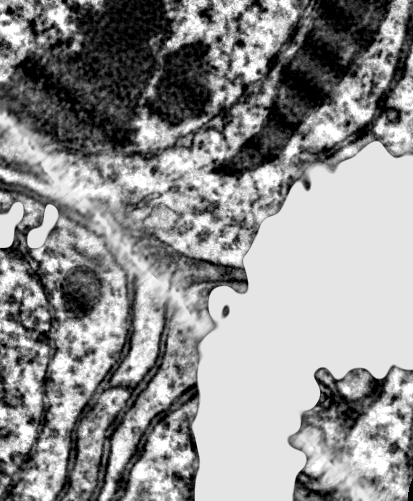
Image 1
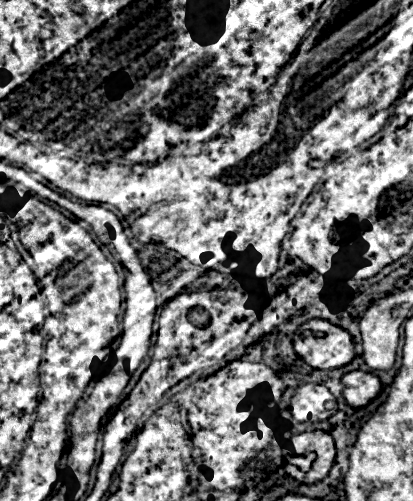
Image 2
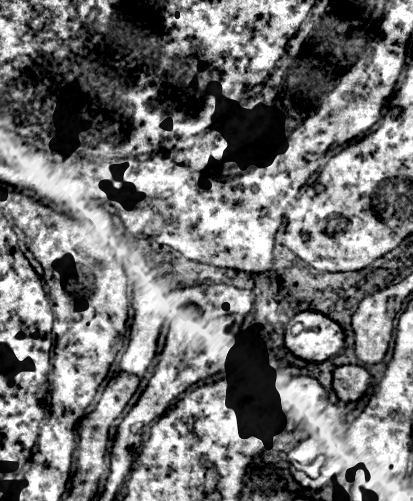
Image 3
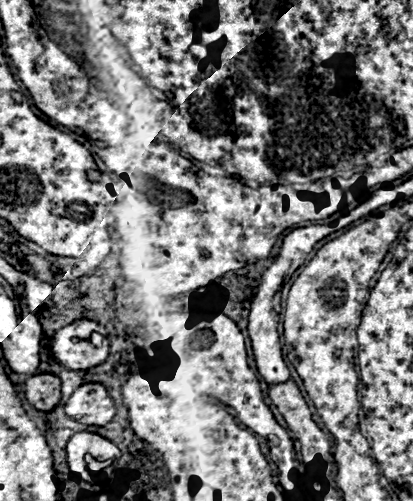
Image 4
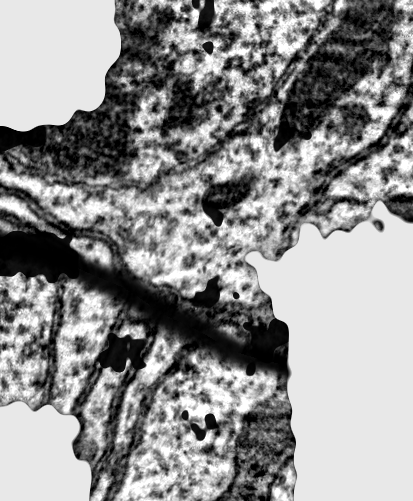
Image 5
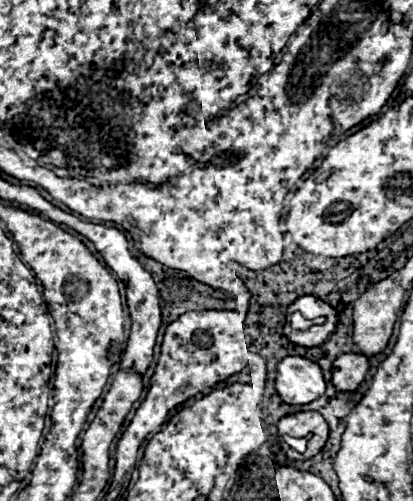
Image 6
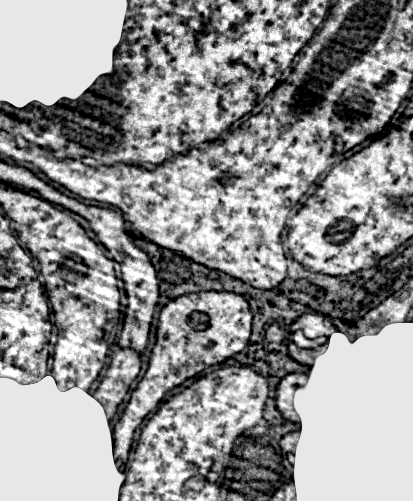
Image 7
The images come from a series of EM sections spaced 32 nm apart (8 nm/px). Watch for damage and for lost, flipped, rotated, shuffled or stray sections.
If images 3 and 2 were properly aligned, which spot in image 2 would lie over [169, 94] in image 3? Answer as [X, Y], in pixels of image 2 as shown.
[176, 101]

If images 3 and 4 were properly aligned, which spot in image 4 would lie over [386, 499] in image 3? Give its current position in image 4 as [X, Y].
[23, 498]

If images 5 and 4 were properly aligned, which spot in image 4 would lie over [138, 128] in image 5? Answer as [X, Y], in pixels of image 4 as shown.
[260, 132]

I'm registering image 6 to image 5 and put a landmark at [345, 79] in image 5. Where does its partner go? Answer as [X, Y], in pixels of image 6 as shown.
[345, 47]

